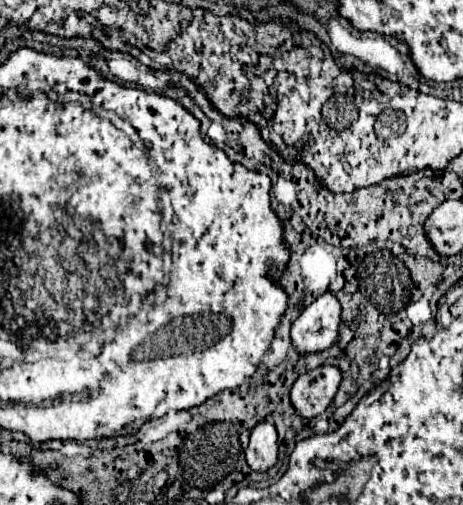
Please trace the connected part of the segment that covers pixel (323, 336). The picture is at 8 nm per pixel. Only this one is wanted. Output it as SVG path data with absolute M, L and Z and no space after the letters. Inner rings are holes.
M330 292L316 298L292 322L290 338L298 354L316 354L328 350L338 338L340 302Z

